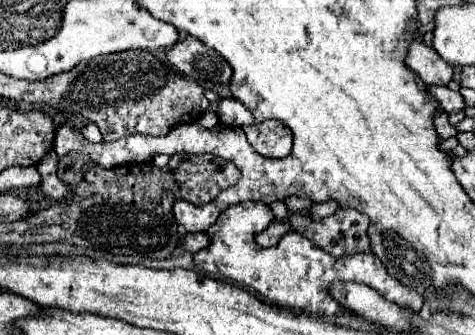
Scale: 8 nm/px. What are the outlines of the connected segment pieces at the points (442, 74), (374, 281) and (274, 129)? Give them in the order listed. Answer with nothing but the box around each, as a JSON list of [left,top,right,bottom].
[[406,41,452,85],[194,201,424,317],[242,119,292,157]]

